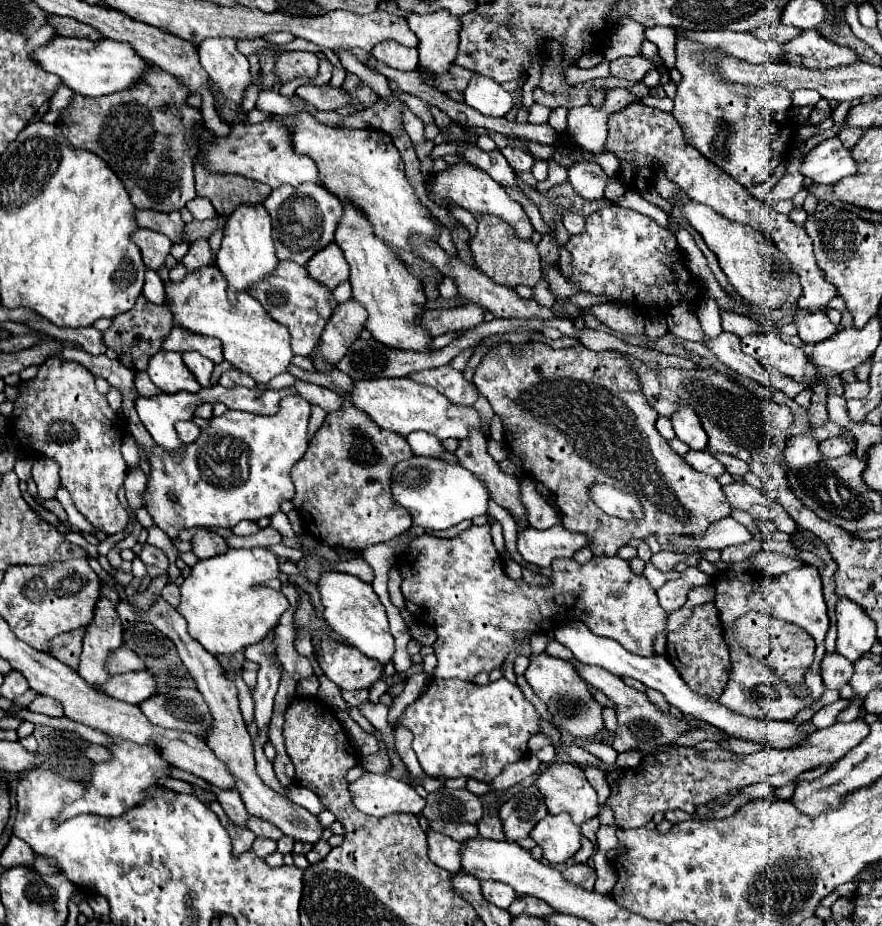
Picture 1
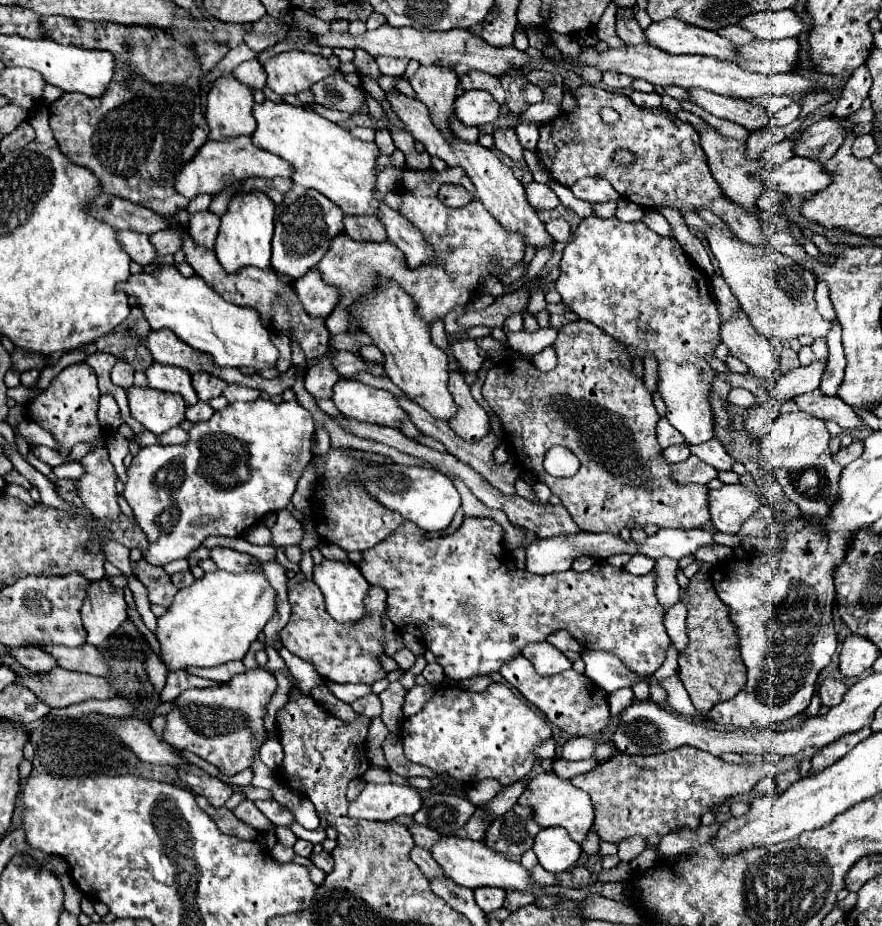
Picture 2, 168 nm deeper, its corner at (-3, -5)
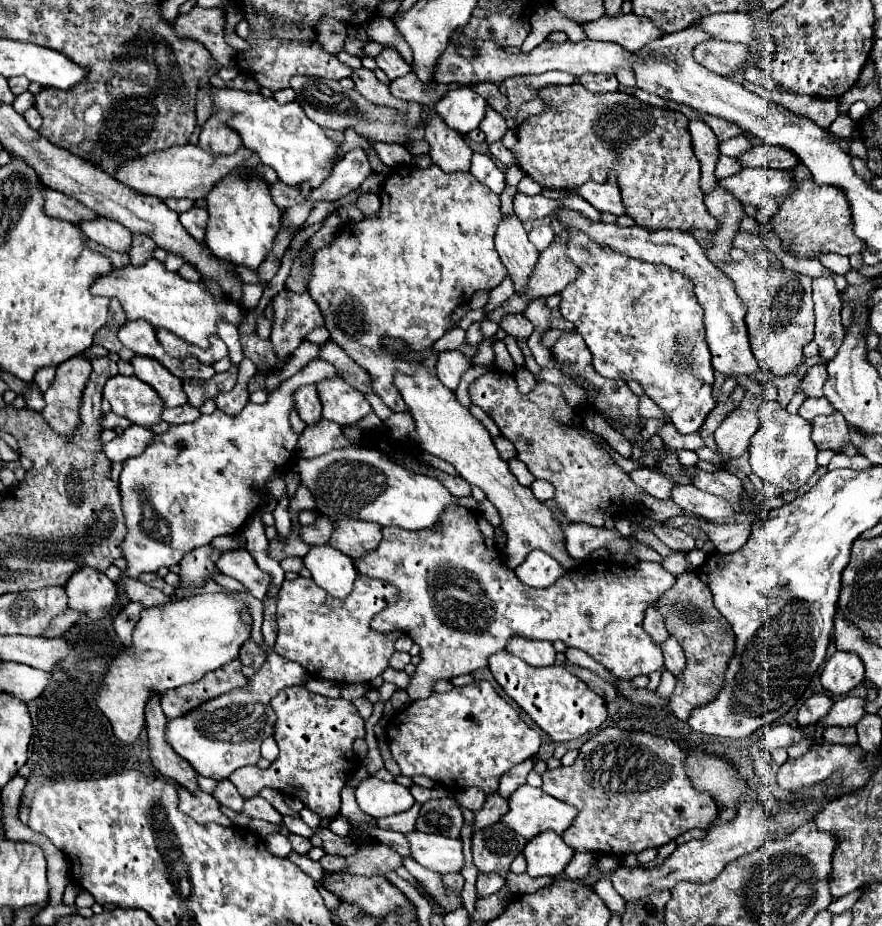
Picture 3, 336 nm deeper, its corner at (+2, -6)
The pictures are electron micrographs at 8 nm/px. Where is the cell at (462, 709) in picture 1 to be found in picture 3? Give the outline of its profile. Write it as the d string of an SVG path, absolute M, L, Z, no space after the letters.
M485 680L411 702L389 720L387 742L403 776L423 774L445 788L477 786L485 794L495 792L499 778L541 746L539 734Z

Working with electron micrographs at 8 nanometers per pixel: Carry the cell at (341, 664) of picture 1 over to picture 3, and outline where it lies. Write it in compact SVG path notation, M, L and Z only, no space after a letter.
M359 574L353 586L353 592L345 600L333 600L329 592L323 592L311 578L295 578L295 580L285 580L279 588L279 604L277 604L277 622L279 622L279 632L277 632L277 642L275 642L275 652L287 660L299 662L307 672L311 672L315 678L325 678L337 684L367 684L375 676L381 676L383 670L389 666L389 658L395 652L395 640L403 636L405 632L391 632L391 634L377 634L375 630L369 628L371 618L385 610L387 606L395 604L399 600L399 592L393 584L387 580L377 580Z

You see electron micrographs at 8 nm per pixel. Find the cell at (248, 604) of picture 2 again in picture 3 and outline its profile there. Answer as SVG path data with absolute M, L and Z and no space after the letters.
M197 594L189 600L173 600L163 608L145 608L141 618L133 630L133 640L129 646L123 646L109 668L103 674L103 686L99 688L95 702L97 708L107 716L111 722L113 734L123 744L133 744L141 730L145 728L145 704L151 698L151 692L163 694L171 688L179 688L183 684L201 680L207 672L229 664L239 656L241 644L249 638L249 628L241 622L241 610L247 610L247 604L231 594Z

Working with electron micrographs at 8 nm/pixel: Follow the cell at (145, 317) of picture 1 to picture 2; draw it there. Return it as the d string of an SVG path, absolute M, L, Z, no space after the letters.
M130 297L130 305L132 305L132 311L130 311L128 319L124 319L124 323L120 323L120 327L110 331L108 335L96 339L96 347L98 347L98 351L110 353L110 355L130 363L136 371L146 371L154 363L152 353L144 345L144 341L152 329L148 325L148 321L144 319L144 313L138 307L136 297Z

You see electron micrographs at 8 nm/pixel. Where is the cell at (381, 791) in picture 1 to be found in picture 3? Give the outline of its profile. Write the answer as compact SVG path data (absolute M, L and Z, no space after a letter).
M375 776L365 778L357 786L355 796L357 796L359 808L373 818L405 812L415 804L411 792L405 786L397 782L383 782Z

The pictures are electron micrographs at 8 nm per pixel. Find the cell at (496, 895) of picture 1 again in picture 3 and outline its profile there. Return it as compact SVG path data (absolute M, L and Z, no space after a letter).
M479 874L477 876L477 894L479 898L487 898L501 890L505 884L505 878L501 874Z

